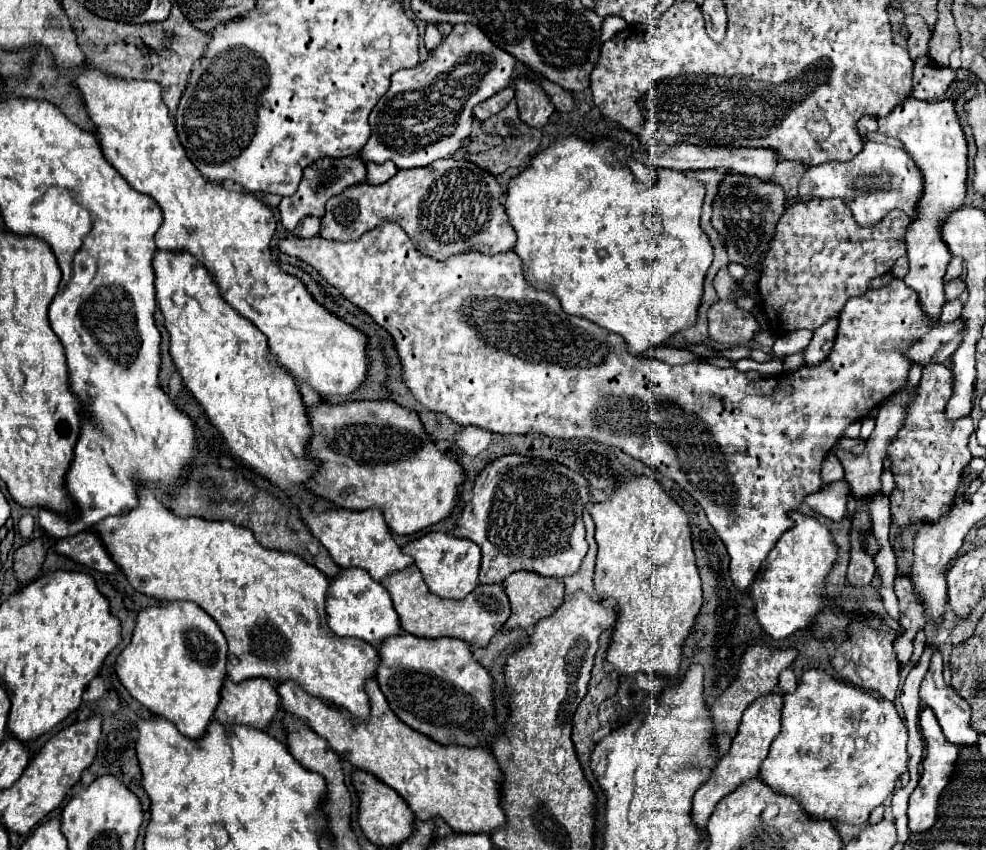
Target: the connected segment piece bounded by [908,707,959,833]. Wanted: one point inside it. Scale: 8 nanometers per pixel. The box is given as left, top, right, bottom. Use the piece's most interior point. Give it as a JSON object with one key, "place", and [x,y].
{"place":[940,757]}

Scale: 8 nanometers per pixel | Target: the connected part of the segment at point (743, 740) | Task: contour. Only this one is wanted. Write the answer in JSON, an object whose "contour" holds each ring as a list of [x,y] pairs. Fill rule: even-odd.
{"contour":[[[770,693],[766,697],[756,699],[742,715],[740,727],[736,737],[732,739],[732,747],[730,751],[718,761],[718,765],[714,767],[710,779],[696,791],[694,795],[694,809],[692,809],[692,821],[696,823],[696,827],[706,833],[706,825],[708,819],[712,817],[712,811],[716,809],[716,805],[720,803],[720,799],[724,799],[726,795],[730,795],[736,787],[740,787],[744,781],[748,779],[756,779],[762,761],[768,755],[768,749],[772,745],[772,741],[776,739],[776,735],[780,733],[780,711],[782,711],[782,697],[778,693]]]}

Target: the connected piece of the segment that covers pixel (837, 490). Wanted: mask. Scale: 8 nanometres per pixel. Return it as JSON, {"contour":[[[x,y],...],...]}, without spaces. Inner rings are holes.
{"contour":[[[832,483],[826,489],[820,489],[818,493],[812,493],[804,499],[808,507],[822,513],[824,517],[830,517],[832,521],[840,521],[846,515],[846,497],[848,497],[848,483]]]}

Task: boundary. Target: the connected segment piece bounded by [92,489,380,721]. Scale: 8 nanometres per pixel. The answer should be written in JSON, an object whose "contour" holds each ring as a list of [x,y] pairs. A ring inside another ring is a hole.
{"contour":[[[140,491],[140,503],[128,515],[106,517],[92,527],[104,539],[112,559],[122,567],[130,585],[160,601],[192,601],[202,607],[222,629],[228,641],[228,679],[242,683],[262,677],[274,683],[296,681],[308,695],[338,705],[366,721],[370,703],[364,691],[366,681],[376,677],[380,667],[378,651],[362,639],[336,637],[328,629],[326,597],[330,579],[316,567],[304,563],[298,555],[264,549],[256,543],[252,531],[232,525],[230,521],[184,519],[168,511],[152,491]]]}

